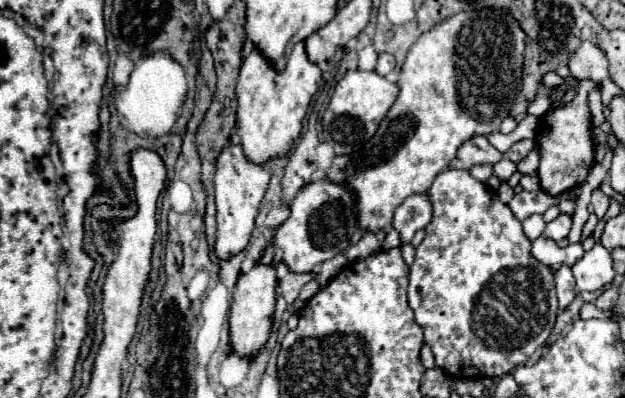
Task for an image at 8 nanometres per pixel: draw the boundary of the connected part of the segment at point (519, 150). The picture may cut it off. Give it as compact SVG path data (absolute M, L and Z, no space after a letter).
M524 139L524 141L518 141L516 145L512 145L512 149L506 153L506 157L510 159L510 161L514 161L514 163L518 163L522 157L526 157L526 153L528 151L532 151L534 149L534 141L532 139Z

